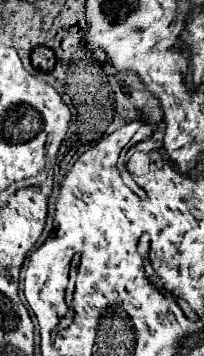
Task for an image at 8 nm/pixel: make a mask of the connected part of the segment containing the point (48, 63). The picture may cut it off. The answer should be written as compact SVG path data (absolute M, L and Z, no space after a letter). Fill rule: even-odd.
M38 46L33 49L31 60L35 67L45 72L52 71L57 61L53 50L43 46Z

